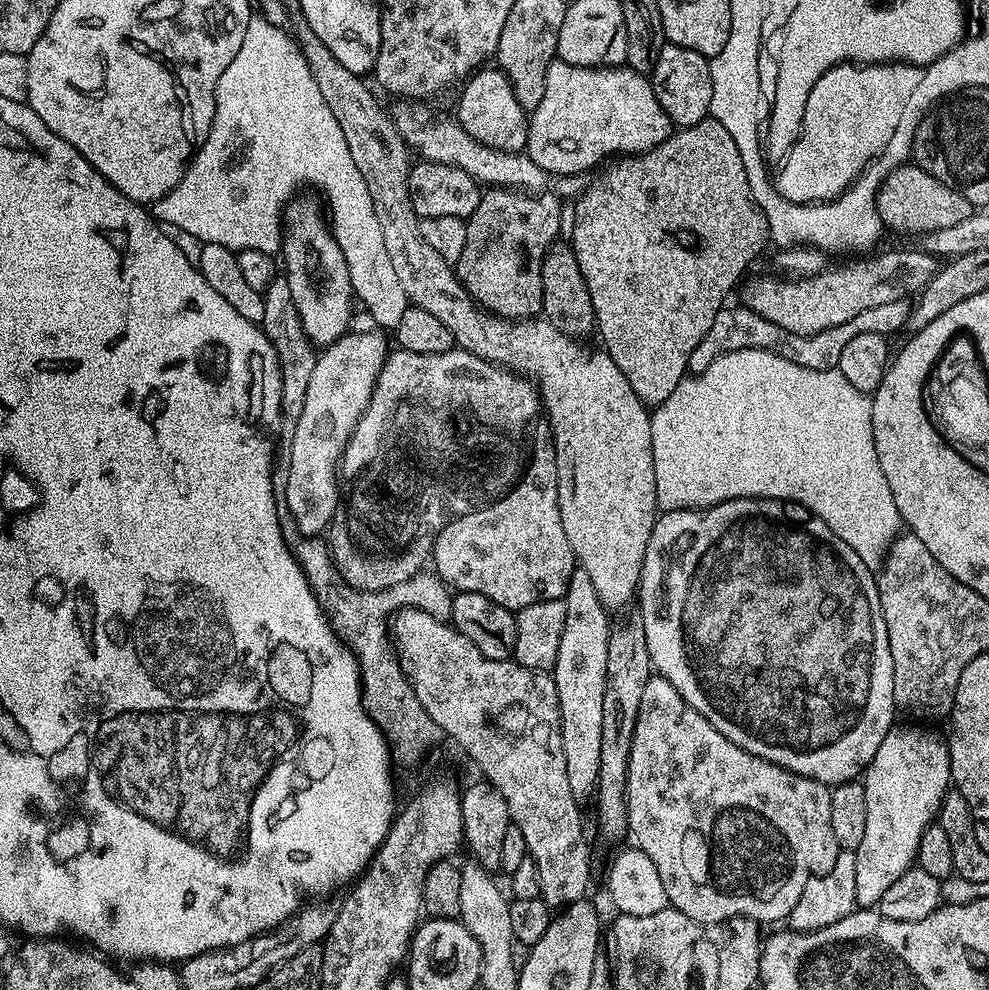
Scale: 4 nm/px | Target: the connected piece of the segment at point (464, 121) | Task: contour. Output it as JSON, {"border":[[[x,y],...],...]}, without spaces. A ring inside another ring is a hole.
{"border":[[[496,66],[481,67],[467,77],[460,90],[460,101],[456,104],[454,116],[464,127],[466,134],[470,134],[470,138],[502,152],[520,154],[527,149],[530,116],[520,105],[518,98],[514,98],[514,90],[505,72]]]}

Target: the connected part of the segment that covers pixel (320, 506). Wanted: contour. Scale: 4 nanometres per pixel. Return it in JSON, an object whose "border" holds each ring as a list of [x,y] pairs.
{"border":[[[380,330],[371,331],[345,332],[342,338],[327,345],[314,362],[314,371],[306,389],[306,403],[302,405],[302,414],[298,414],[295,421],[294,442],[291,443],[290,479],[284,488],[285,498],[282,501],[286,512],[288,507],[288,512],[300,531],[299,535],[304,538],[316,538],[327,533],[328,525],[332,523],[334,514],[342,504],[342,486],[340,490],[341,481],[338,479],[340,461],[344,458],[346,446],[365,419],[376,379],[390,351],[390,345],[384,341],[385,333]]]}

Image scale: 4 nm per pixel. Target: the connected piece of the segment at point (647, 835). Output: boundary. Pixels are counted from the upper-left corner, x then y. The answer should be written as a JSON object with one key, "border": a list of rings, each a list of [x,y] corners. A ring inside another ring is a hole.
{"border":[[[654,674],[649,678],[638,709],[629,756],[625,790],[628,832],[636,839],[635,847],[654,862],[654,870],[658,870],[658,878],[666,886],[669,905],[686,914],[686,918],[699,924],[722,924],[735,920],[732,912],[745,910],[752,917],[764,915],[768,920],[787,921],[806,882],[812,876],[826,874],[842,850],[836,845],[834,829],[830,826],[831,793],[829,785],[758,758],[742,750],[742,746],[734,746],[664,676]],[[710,798],[716,800],[716,808],[722,808],[722,812],[726,812],[726,806],[732,806],[732,818],[724,814],[724,820],[728,818],[724,834],[726,854],[722,854],[722,838],[706,838],[706,802],[710,804]],[[778,832],[784,842],[782,850],[778,850]]]}

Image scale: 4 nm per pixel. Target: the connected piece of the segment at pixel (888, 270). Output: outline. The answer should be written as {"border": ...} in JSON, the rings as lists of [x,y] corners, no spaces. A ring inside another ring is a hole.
{"border":[[[902,248],[898,252],[884,252],[881,256],[868,254],[865,260],[856,260],[853,264],[825,267],[817,276],[780,278],[784,280],[777,280],[774,276],[760,276],[752,281],[749,279],[743,285],[742,304],[754,310],[754,314],[766,318],[766,322],[774,322],[774,326],[790,334],[813,336],[822,330],[842,326],[842,322],[850,322],[850,318],[865,310],[874,310],[874,306],[908,300],[920,293],[930,278],[934,278],[938,260],[929,252],[915,251]]]}

